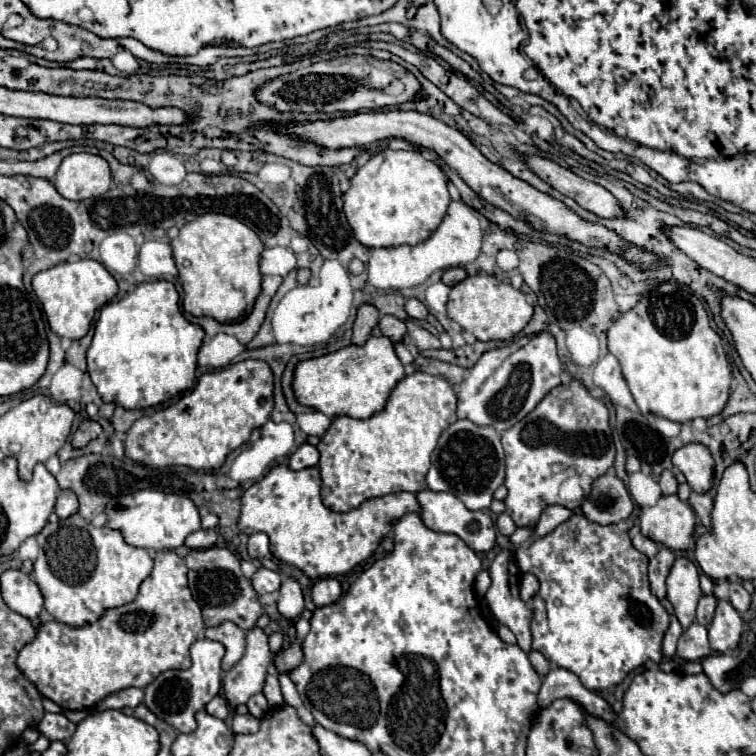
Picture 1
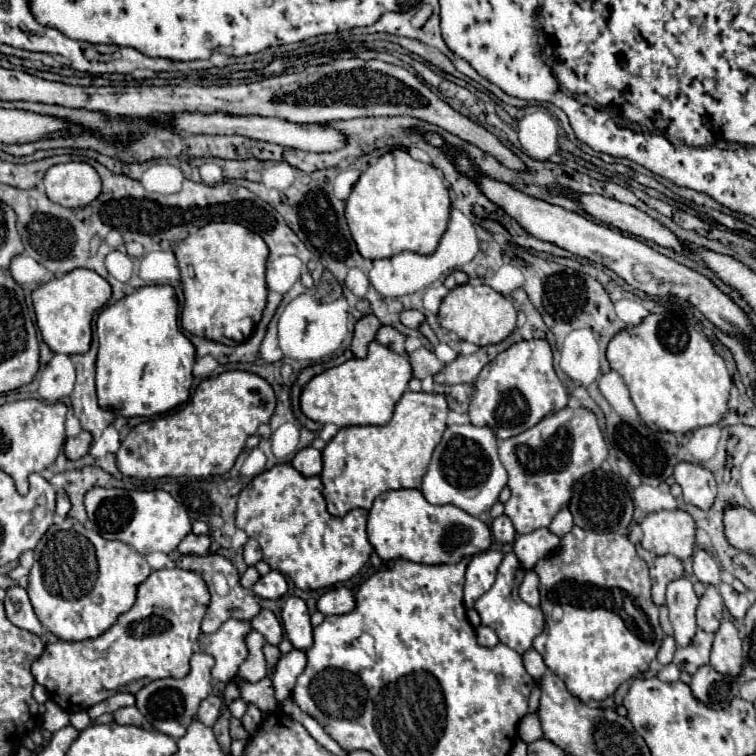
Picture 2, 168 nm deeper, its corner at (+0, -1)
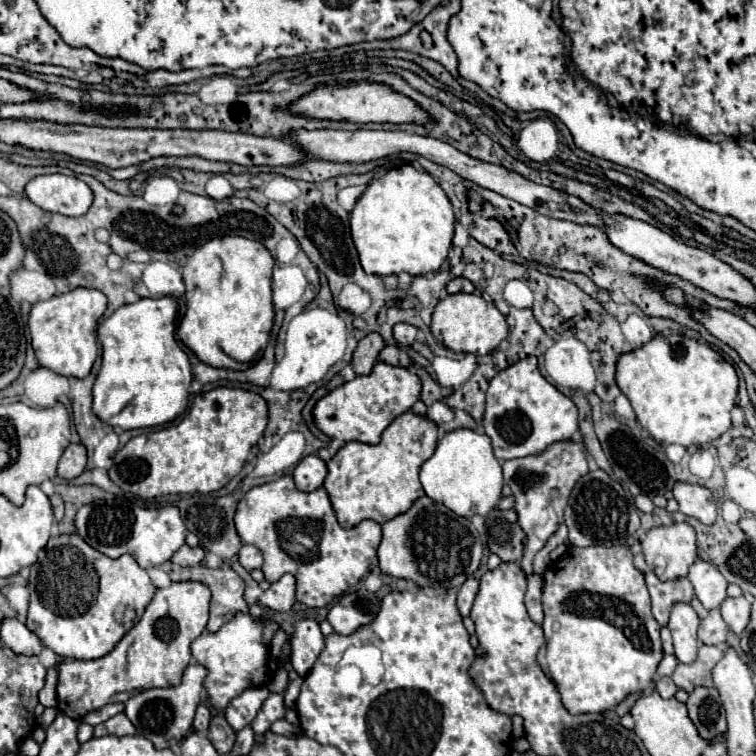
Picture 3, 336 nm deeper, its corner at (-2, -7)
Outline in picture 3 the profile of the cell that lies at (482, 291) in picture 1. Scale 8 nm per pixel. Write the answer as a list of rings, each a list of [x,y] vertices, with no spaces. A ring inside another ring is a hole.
[[[447,295],[443,301],[435,305],[431,315],[431,333],[433,337],[447,349],[455,353],[473,353],[473,355],[489,355],[499,347],[499,343],[507,337],[507,321],[499,313],[493,303],[487,303],[479,295]]]

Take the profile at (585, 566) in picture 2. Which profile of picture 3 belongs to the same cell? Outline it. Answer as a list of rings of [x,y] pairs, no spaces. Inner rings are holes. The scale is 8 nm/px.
[[[627,545],[615,547],[569,547],[569,551],[553,561],[543,573],[543,609],[545,609],[545,649],[539,665],[545,675],[555,681],[563,707],[571,715],[603,713],[617,707],[627,695],[645,691],[663,657],[659,623],[655,623],[649,605],[649,591],[643,573],[633,567],[633,553]],[[559,623],[559,631],[553,625]]]

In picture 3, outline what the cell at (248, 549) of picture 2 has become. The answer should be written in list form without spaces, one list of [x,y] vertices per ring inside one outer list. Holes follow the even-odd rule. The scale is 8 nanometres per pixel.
[[[243,545],[241,551],[239,551],[239,563],[241,563],[247,571],[259,569],[259,567],[263,565],[261,551],[259,551],[255,545]]]

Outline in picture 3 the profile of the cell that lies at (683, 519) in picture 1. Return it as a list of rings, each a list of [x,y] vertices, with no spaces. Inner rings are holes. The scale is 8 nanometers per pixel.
[[[689,523],[653,527],[641,541],[649,567],[661,581],[687,577],[687,569],[697,561],[695,529]]]

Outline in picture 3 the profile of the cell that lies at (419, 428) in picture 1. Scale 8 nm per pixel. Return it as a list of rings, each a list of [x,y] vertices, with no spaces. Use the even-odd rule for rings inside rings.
[[[407,411],[385,429],[385,435],[377,445],[345,443],[327,463],[329,473],[323,483],[341,527],[351,529],[365,519],[385,523],[405,513],[419,497],[423,497],[425,491],[419,481],[419,469],[433,455],[437,439],[435,423]]]

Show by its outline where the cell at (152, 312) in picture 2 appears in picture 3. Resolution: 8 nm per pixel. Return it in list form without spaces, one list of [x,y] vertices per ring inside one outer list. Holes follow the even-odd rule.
[[[173,297],[139,299],[133,305],[119,307],[111,317],[107,317],[99,325],[97,337],[101,337],[102,363],[93,385],[93,411],[103,423],[127,431],[165,425],[185,413],[189,399],[187,387],[191,385],[193,375],[187,355],[175,339],[175,315],[177,301]]]

